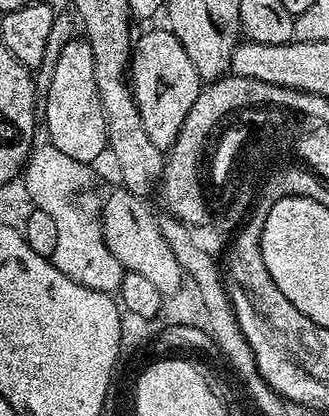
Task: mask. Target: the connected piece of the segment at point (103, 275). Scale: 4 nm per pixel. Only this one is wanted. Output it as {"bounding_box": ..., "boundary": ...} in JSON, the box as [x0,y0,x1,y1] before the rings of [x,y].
{"bounding_box":[21,141,124,292],"boundary":[[[50,141],[36,142],[31,156],[21,172],[21,187],[28,191],[34,206],[49,213],[57,221],[57,249],[53,249],[50,261],[65,277],[77,281],[94,291],[118,292],[124,277],[121,261],[113,257],[103,240],[103,224],[97,214],[97,207],[79,199],[79,190],[91,183],[88,164],[73,161]]]}

